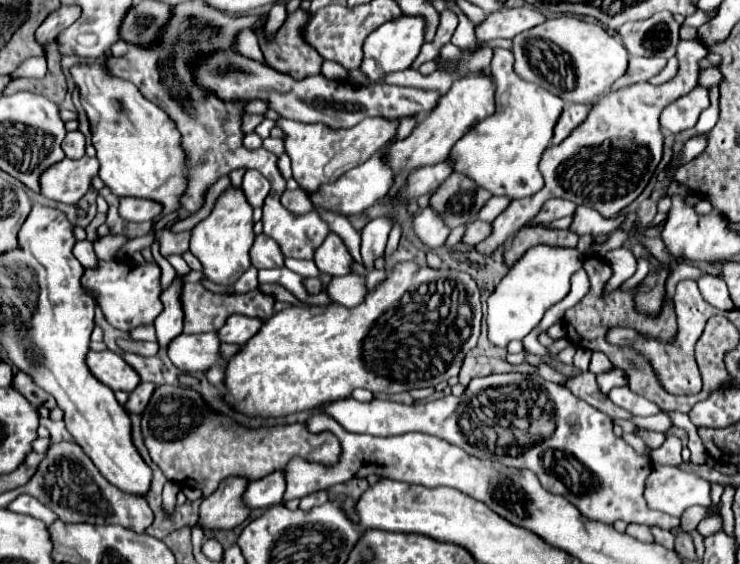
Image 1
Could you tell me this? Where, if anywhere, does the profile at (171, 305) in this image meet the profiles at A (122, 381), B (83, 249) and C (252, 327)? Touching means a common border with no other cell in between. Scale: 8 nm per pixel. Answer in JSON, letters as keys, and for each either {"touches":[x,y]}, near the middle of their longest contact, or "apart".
{"A":"apart","B":"apart","C":"apart"}

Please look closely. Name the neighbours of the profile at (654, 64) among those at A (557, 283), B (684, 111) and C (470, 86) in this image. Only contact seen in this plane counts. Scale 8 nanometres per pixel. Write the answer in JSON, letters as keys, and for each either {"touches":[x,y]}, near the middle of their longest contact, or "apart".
{"A":"apart","B":"apart","C":"apart"}

